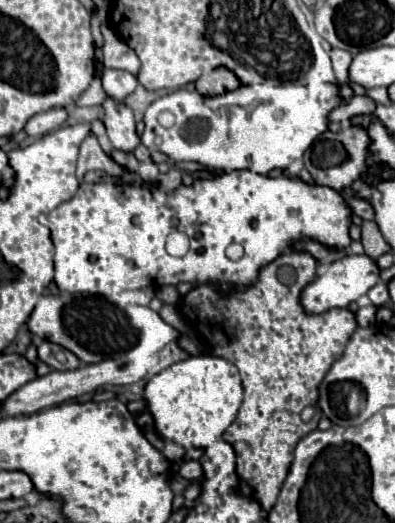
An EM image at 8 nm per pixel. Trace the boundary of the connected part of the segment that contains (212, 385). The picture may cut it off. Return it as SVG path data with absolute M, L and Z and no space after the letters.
M193 356L171 364L155 374L145 390L145 410L155 420L155 432L161 438L177 442L181 448L207 448L221 440L221 434L235 420L241 404L241 378L233 364L217 356Z

